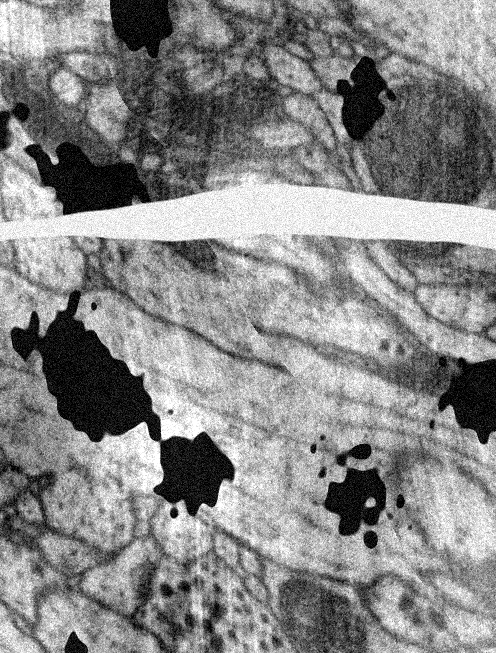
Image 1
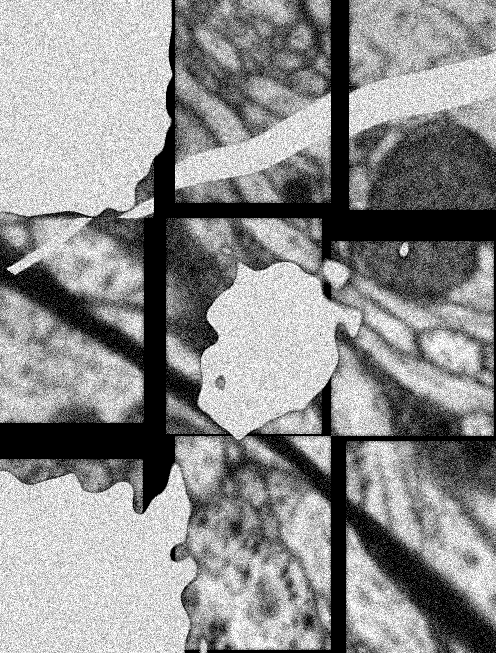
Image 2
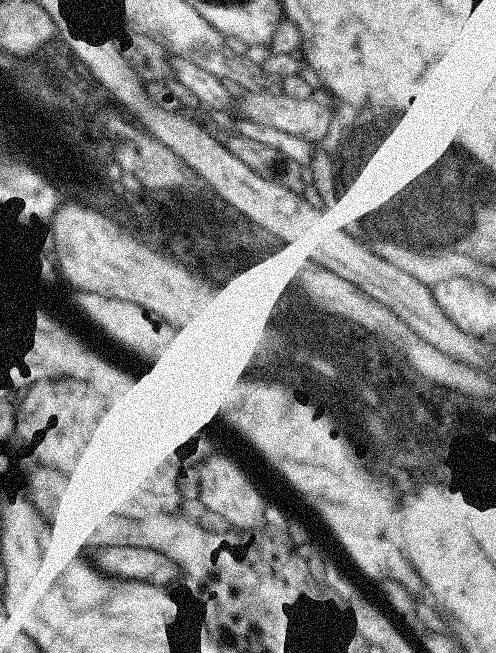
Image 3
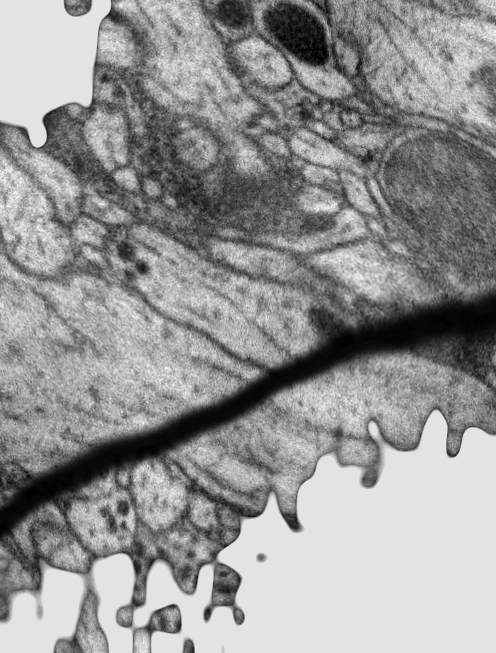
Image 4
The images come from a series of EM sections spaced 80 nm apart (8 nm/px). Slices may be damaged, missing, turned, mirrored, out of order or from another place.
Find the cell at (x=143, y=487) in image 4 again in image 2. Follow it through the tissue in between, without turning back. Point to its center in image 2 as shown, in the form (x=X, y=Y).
(x=194, y=457)

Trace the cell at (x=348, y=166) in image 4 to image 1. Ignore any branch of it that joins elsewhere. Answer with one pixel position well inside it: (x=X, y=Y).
(x=288, y=70)

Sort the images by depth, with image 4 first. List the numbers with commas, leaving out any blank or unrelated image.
4, 1, 3, 2

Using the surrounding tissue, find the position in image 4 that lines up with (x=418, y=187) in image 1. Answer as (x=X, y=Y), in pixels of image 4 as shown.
(x=470, y=241)

